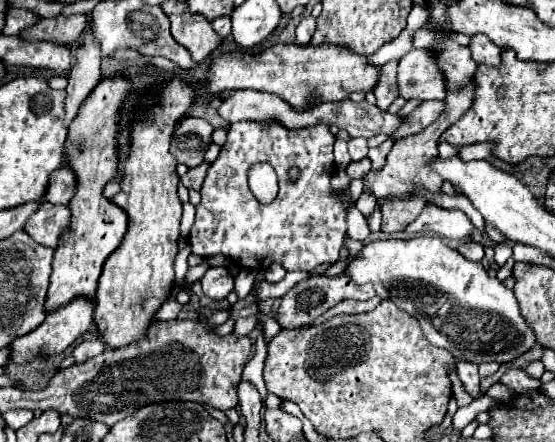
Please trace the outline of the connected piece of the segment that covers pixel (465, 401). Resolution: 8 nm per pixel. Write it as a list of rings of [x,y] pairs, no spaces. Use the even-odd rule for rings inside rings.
[[[456,367],[451,369],[449,374],[453,387],[453,396],[456,399],[458,407],[469,405],[473,401],[473,398],[463,389],[464,387],[458,378]]]

